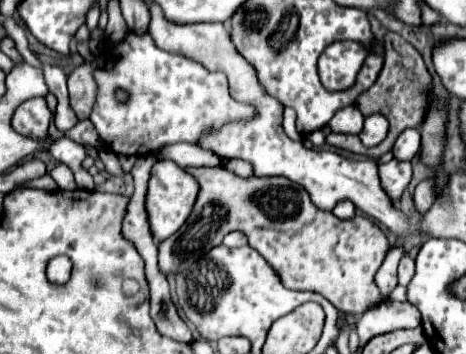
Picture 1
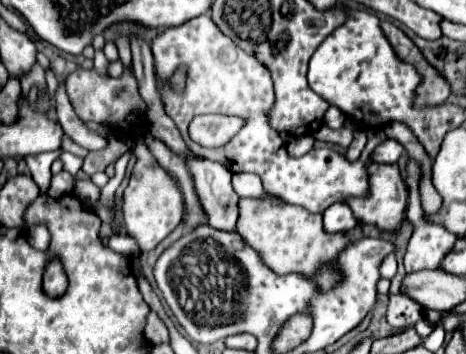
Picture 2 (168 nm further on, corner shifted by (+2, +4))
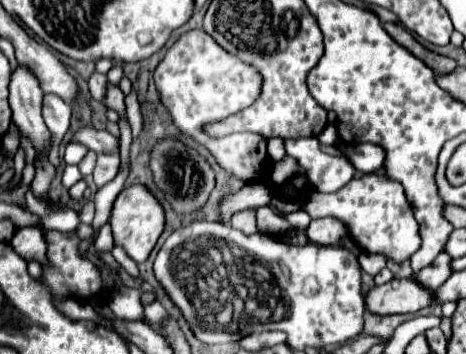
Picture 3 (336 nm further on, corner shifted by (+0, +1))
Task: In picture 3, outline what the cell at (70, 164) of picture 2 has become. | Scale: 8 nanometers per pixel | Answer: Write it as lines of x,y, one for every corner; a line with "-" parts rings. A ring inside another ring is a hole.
66,165
66,167
64,167
64,175
62,175
62,185
68,189
68,187
72,187
78,179
82,179
78,167
76,167
76,165

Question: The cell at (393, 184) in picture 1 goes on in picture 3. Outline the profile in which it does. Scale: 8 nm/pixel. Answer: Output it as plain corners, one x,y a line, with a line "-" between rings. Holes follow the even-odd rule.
366,173
360,179
352,179
348,185
334,193
310,193
302,209
312,217
338,217
350,229
354,243
366,253
380,253
388,259
402,263
410,259
420,247
418,223
412,215
410,203
398,181
386,177
384,173

